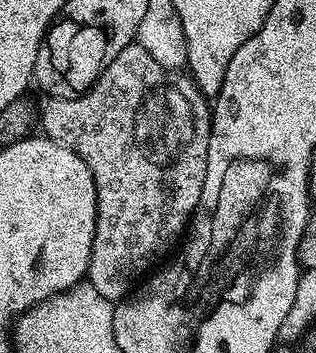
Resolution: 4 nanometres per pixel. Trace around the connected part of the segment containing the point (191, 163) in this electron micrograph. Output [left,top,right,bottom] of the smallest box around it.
[37,42,211,302]

